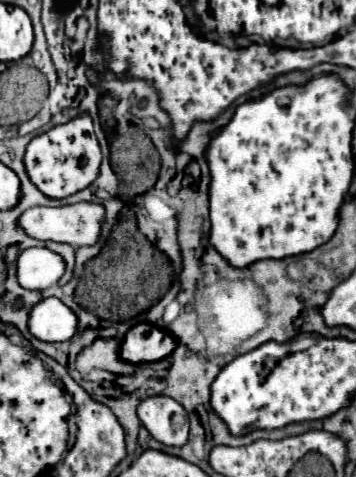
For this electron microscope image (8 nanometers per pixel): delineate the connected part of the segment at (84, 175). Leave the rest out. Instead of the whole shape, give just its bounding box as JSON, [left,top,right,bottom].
[24,113,102,199]

